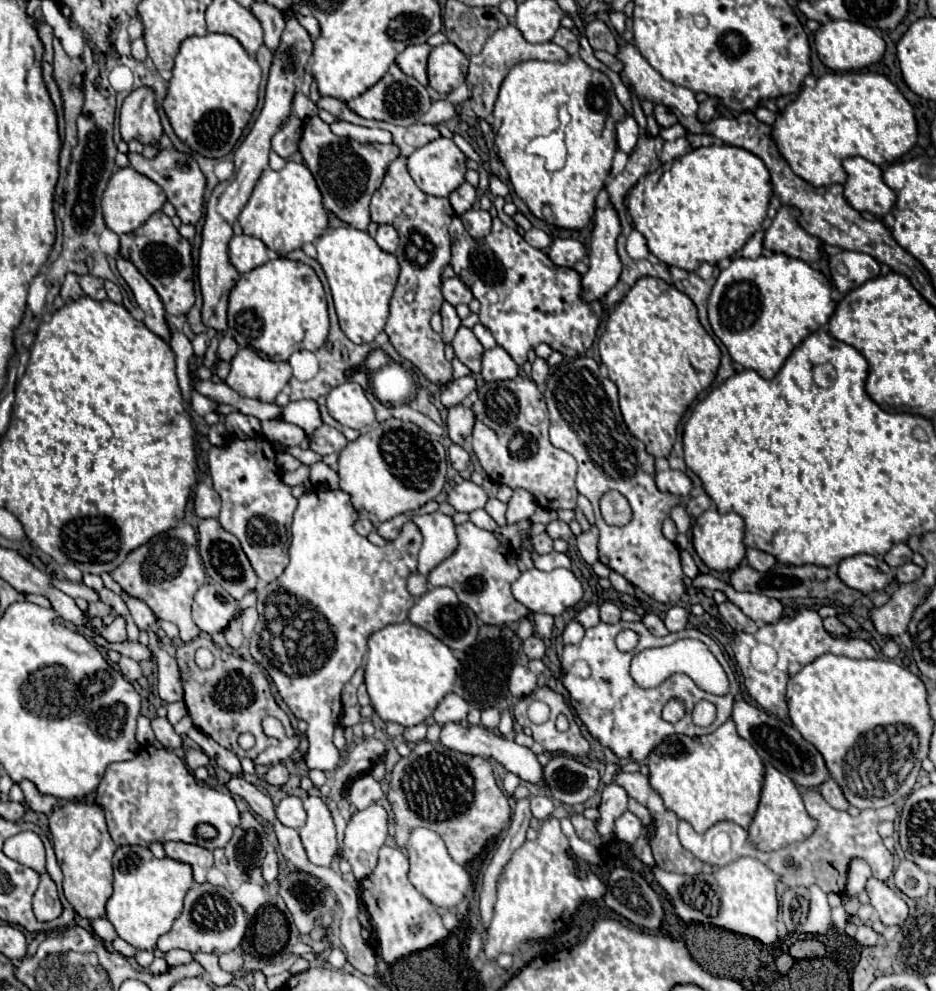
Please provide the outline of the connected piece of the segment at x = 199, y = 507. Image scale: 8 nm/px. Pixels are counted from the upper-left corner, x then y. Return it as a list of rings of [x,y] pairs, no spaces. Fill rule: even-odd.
[[[199,482],[195,488],[195,512],[197,512],[197,516],[201,520],[217,518],[219,508],[221,508],[221,502],[219,502],[217,492],[213,488],[209,488],[207,484]]]

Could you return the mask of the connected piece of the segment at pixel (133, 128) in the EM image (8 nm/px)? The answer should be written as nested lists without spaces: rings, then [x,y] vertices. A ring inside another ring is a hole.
[[[141,86],[125,98],[121,106],[119,126],[125,142],[137,138],[143,144],[149,144],[161,138],[161,118],[155,106],[155,94],[149,86]]]

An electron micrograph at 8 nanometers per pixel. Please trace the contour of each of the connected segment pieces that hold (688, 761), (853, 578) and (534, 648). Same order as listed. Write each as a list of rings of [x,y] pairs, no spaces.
[[[727,720],[715,732],[701,736],[701,738],[669,736],[649,754],[647,766],[651,770],[649,782],[657,790],[657,794],[663,798],[665,806],[671,812],[675,812],[681,820],[687,820],[697,832],[707,832],[713,824],[721,820],[731,820],[739,824],[741,828],[749,828],[755,816],[755,810],[759,806],[759,800],[761,800],[765,764],[761,756],[757,754],[757,750],[737,734],[733,720]]]
[[[859,554],[841,560],[837,576],[843,580],[843,584],[863,594],[885,590],[895,578],[893,568],[883,558],[869,554]]]
[[[531,636],[529,640],[525,640],[523,642],[523,650],[525,650],[525,654],[533,660],[537,660],[537,658],[543,658],[545,656],[545,644],[543,644],[543,640],[539,638],[539,636]]]

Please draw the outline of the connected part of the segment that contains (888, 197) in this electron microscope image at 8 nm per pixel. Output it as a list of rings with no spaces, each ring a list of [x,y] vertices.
[[[853,156],[843,162],[843,168],[847,170],[845,198],[855,210],[871,212],[879,218],[893,210],[897,196],[883,182],[883,170],[877,164],[861,156]]]

